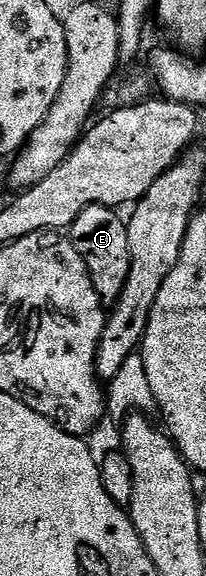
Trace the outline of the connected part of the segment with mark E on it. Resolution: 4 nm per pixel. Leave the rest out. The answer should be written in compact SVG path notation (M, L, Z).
M94 205L90 209L86 209L82 213L78 213L78 217L72 223L70 228L70 238L74 249L78 249L80 256L86 261L86 269L90 273L90 281L94 285L94 289L98 293L100 302L105 305L111 305L118 301L122 289L126 285L126 277L130 277L130 241L128 240L128 224L122 218L119 210L103 207L102 205Z

